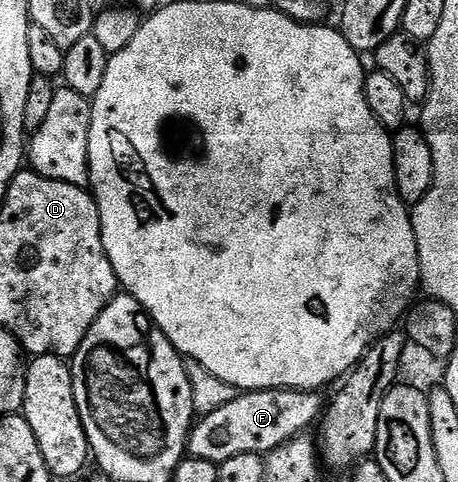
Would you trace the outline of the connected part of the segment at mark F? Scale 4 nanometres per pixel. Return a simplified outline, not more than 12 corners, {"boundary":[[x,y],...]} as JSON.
{"boundary":[[242,391],[194,423],[187,452],[218,465],[308,433],[322,393]]}

